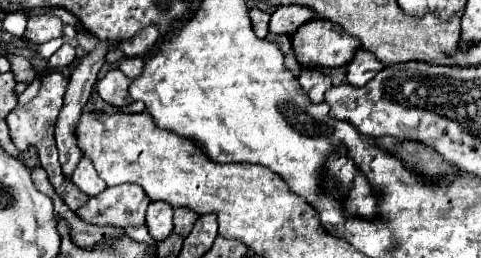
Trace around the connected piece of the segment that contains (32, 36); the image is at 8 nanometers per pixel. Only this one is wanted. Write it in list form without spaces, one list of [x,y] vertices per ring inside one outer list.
[[[32,16],[32,18],[28,18],[24,38],[32,46],[38,46],[38,44],[44,44],[52,38],[62,38],[62,34],[64,34],[62,28],[64,28],[64,24],[56,16]]]

